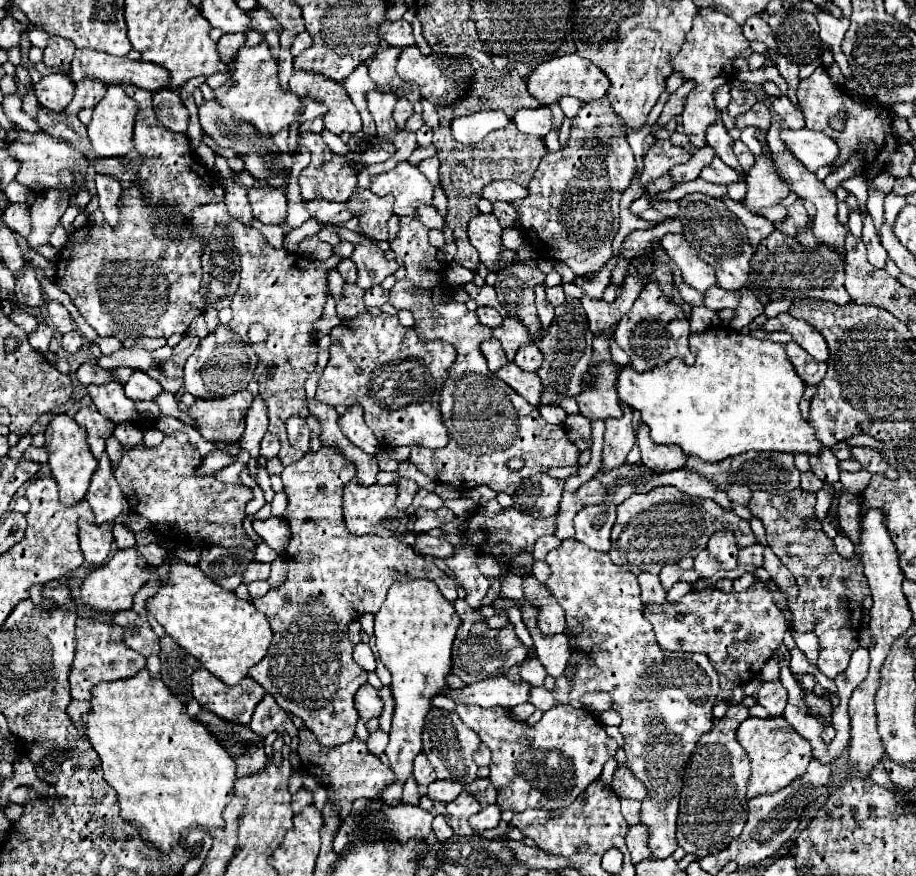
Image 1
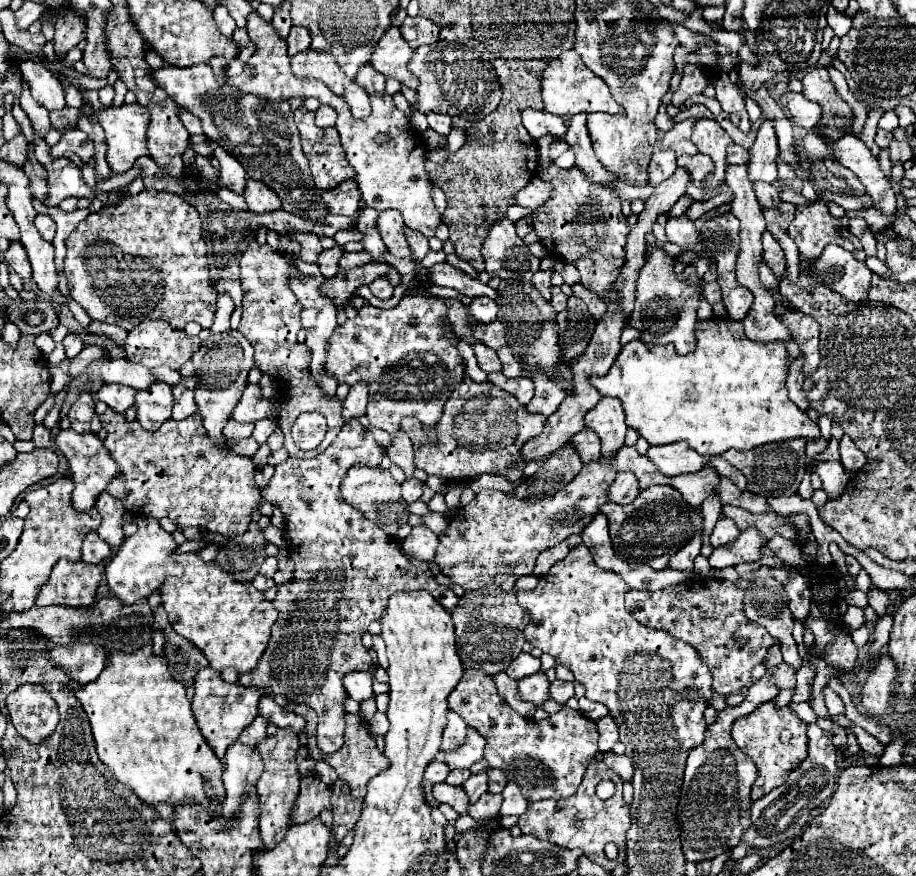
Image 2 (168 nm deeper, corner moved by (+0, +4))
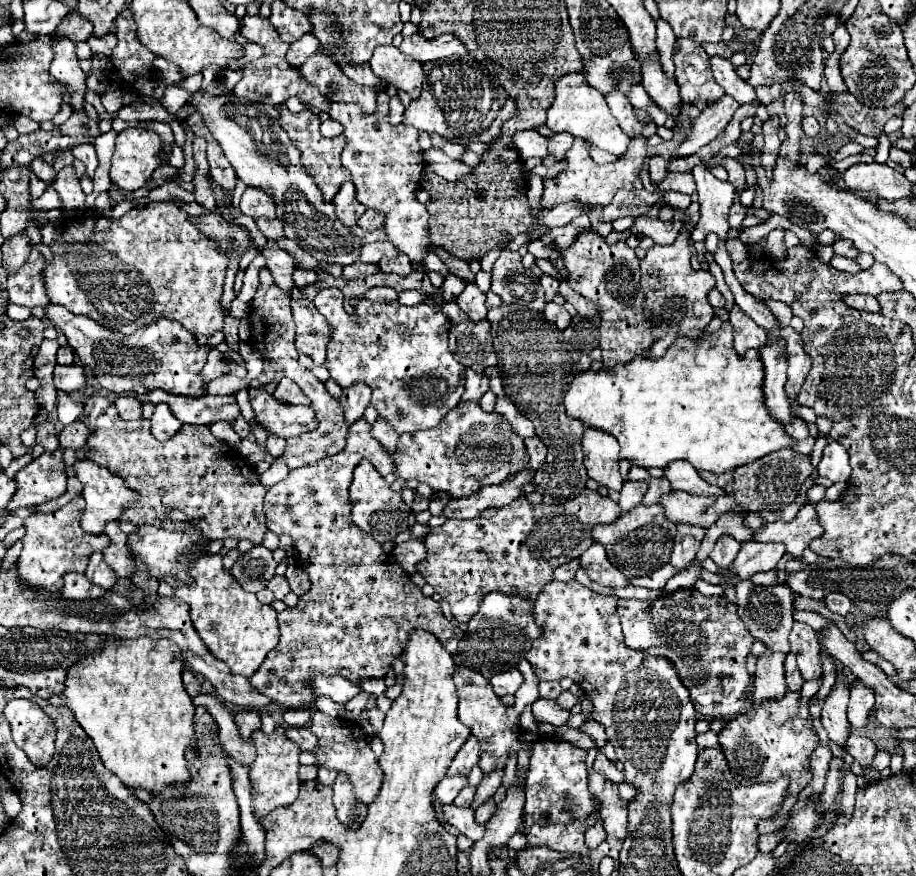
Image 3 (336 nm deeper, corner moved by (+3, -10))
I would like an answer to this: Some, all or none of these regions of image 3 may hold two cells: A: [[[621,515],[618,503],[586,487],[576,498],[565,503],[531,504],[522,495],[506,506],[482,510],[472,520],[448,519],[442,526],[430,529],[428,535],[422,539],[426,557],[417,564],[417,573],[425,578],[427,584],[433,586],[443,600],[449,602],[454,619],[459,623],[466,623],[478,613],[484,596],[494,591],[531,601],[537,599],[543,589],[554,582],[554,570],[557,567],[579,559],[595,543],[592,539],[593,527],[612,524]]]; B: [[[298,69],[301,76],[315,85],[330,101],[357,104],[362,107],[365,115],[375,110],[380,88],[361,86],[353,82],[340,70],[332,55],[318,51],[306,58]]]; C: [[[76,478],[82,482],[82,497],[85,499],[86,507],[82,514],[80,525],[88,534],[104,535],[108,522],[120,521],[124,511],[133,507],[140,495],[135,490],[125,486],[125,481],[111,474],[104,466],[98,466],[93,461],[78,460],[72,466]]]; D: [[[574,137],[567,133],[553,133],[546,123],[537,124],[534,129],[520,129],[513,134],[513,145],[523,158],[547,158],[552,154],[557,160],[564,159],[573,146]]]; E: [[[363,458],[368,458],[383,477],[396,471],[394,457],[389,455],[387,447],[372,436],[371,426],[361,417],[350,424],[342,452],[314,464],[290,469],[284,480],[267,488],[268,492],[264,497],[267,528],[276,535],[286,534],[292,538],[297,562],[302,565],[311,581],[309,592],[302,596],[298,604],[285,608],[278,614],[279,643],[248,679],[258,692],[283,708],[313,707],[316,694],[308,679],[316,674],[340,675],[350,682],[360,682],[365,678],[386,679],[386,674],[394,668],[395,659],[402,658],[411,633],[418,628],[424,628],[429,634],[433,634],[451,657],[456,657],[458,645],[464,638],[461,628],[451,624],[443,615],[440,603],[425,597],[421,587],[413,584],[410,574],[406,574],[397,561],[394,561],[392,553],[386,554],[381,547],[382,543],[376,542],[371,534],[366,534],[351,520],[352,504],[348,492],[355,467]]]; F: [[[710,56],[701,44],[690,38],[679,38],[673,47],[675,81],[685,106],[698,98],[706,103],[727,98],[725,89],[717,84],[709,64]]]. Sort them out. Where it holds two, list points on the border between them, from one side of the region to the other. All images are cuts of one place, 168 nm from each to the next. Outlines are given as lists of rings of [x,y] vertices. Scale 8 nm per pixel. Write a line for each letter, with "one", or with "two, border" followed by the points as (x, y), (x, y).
A: one
B: one
C: one
D: two, border (535, 128), (547, 140), (548, 153)
E: one
F: one

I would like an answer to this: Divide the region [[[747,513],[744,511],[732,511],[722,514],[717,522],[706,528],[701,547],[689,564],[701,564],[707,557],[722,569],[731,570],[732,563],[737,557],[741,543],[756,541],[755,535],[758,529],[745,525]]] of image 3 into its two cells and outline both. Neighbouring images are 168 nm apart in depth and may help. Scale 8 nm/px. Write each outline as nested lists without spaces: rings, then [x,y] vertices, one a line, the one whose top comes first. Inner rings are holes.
[[[730,509],[728,513],[722,514],[712,526],[706,528],[707,531],[701,547],[688,567],[703,563],[709,557],[709,553],[712,552],[715,542],[720,536],[733,536],[739,543],[756,541],[755,535],[758,529],[745,525],[745,517],[747,517],[747,513],[744,513],[744,511],[732,511]]]
[[[720,536],[717,542],[715,542],[712,552],[709,553],[709,557],[717,564],[720,570],[731,570],[732,563],[735,561],[740,548],[741,543],[733,536]]]

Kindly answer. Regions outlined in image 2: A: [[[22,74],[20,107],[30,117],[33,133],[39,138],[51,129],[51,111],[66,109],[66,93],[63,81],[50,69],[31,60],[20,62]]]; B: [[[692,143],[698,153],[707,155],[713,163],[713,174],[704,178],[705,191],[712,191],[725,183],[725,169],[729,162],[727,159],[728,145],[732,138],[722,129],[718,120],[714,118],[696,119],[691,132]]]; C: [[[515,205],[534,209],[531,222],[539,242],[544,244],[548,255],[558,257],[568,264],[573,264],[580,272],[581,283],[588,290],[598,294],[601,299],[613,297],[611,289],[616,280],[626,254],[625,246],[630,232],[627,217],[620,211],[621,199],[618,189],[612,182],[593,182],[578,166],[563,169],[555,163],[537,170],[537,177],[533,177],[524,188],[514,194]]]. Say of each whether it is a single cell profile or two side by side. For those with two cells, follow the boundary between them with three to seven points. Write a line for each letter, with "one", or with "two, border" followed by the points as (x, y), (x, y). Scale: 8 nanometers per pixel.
A: two, border (23, 78), (31, 95), (50, 111)
B: one
C: two, border (536, 177), (550, 188), (550, 194), (534, 209)

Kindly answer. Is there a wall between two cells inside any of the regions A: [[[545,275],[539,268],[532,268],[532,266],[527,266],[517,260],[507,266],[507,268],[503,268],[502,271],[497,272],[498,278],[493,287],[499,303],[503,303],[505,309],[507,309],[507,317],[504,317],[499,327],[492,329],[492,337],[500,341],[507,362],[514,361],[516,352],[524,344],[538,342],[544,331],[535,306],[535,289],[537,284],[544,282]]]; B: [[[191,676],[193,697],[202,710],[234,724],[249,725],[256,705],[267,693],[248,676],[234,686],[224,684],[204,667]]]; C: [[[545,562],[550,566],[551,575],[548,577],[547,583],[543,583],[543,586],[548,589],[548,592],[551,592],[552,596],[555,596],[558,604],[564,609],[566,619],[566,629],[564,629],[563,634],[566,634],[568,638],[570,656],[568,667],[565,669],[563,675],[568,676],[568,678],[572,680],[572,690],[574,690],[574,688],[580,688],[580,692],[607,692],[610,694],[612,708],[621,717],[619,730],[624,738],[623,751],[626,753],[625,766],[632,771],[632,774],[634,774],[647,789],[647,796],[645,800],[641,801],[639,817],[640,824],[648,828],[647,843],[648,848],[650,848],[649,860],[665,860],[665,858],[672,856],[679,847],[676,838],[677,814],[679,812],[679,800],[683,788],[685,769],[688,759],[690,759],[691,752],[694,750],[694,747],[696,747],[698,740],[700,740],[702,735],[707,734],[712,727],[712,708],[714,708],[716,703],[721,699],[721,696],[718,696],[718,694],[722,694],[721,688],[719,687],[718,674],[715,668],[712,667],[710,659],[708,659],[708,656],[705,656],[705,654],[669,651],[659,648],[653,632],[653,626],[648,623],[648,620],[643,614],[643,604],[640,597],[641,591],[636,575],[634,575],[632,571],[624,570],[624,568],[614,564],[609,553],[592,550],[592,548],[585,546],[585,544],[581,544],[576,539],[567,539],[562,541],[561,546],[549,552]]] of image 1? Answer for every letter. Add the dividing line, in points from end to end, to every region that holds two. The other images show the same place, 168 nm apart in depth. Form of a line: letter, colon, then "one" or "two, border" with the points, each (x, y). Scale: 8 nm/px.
A: two, border (507, 317), (514, 317), (526, 328), (530, 334), (531, 342)
B: one
C: one

